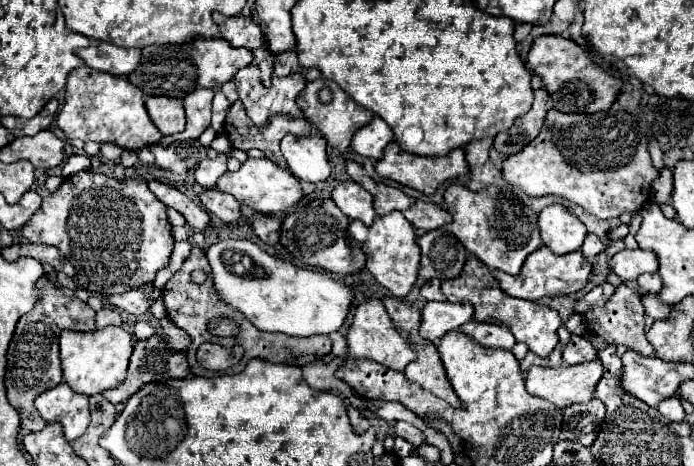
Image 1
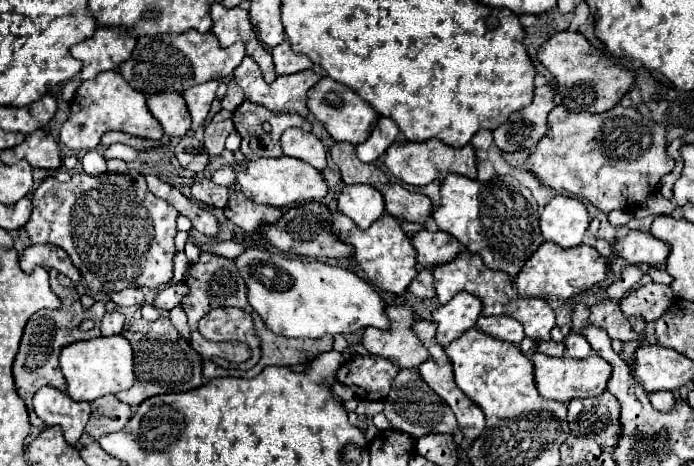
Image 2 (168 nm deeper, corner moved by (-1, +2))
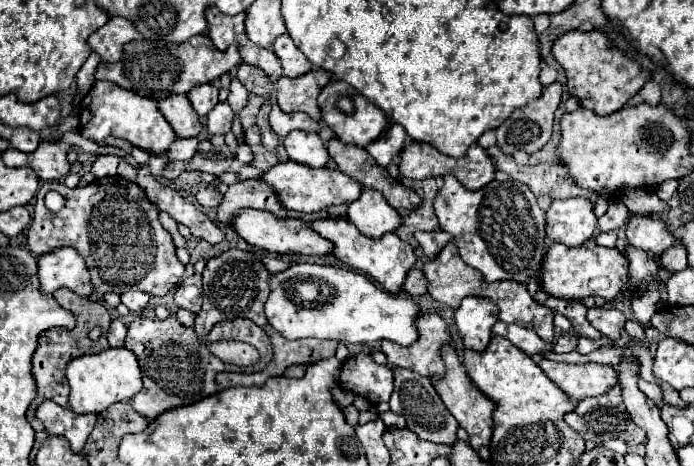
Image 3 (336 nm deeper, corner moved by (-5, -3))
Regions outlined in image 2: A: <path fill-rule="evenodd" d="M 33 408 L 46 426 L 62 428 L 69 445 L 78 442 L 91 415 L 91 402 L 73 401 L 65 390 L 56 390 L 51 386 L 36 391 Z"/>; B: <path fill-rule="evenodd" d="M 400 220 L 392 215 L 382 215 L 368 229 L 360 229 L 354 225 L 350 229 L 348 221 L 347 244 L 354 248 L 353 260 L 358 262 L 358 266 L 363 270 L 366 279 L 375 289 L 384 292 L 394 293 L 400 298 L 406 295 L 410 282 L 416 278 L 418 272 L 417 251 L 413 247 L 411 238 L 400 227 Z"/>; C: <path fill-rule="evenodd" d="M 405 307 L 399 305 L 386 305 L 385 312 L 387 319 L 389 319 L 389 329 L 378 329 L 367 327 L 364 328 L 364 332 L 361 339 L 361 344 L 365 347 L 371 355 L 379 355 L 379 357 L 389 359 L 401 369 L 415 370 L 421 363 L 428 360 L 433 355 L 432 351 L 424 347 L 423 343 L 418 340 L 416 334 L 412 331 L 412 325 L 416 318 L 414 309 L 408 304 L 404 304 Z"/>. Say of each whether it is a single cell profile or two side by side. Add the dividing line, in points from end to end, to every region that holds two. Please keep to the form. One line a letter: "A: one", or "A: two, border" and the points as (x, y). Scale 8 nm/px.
A: one
B: one
C: one

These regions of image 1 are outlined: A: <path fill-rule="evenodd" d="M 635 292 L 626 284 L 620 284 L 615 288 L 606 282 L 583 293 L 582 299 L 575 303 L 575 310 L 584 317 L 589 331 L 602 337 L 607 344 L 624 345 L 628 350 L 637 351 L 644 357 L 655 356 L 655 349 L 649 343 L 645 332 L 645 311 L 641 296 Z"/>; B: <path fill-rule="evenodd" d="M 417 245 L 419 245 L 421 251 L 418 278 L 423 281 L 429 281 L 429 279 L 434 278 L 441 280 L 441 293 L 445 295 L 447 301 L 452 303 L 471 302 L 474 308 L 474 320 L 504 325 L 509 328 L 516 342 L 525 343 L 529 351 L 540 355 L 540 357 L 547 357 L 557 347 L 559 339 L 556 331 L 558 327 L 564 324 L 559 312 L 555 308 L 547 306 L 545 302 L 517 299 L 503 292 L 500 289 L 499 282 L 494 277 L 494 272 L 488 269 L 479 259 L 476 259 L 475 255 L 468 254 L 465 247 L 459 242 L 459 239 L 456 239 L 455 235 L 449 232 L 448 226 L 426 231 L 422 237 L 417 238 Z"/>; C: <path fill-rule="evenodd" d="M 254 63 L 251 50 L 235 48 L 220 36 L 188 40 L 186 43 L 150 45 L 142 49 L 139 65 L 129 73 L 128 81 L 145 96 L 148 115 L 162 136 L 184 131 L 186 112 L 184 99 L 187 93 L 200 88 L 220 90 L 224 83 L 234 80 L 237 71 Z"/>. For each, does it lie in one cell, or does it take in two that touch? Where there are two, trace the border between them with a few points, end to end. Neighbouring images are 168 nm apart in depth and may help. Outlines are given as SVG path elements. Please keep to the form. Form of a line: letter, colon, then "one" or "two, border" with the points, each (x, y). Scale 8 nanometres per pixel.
A: two, border (616, 288), (611, 297), (602, 305), (591, 307), (583, 315)
B: two, border (468, 254), (465, 257), (459, 274), (442, 281)
C: two, border (145, 97), (147, 95), (163, 95), (181, 100)

